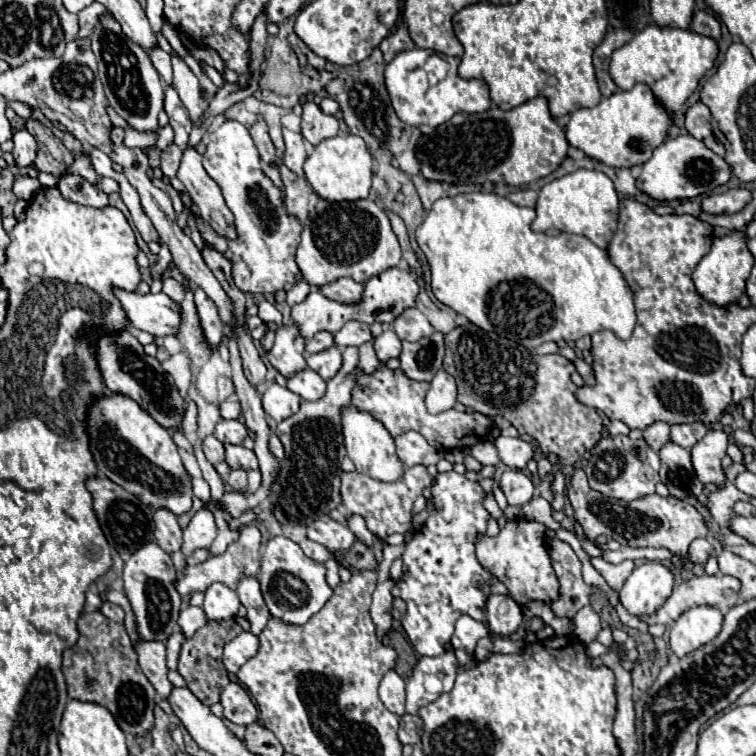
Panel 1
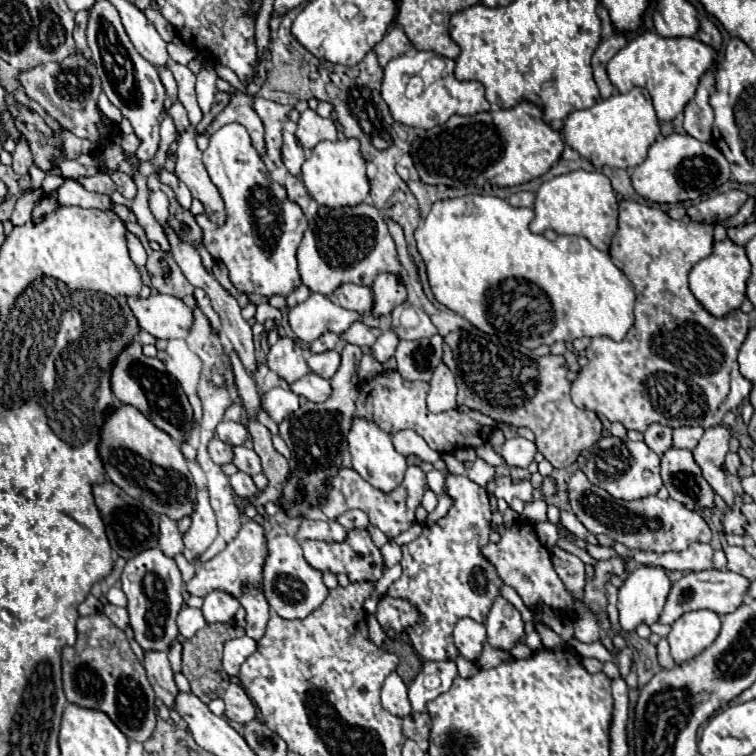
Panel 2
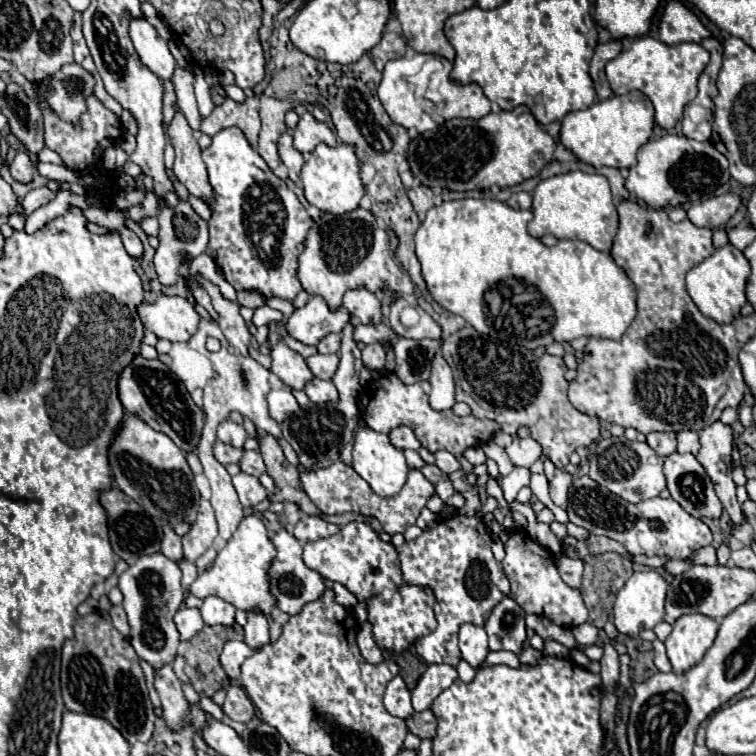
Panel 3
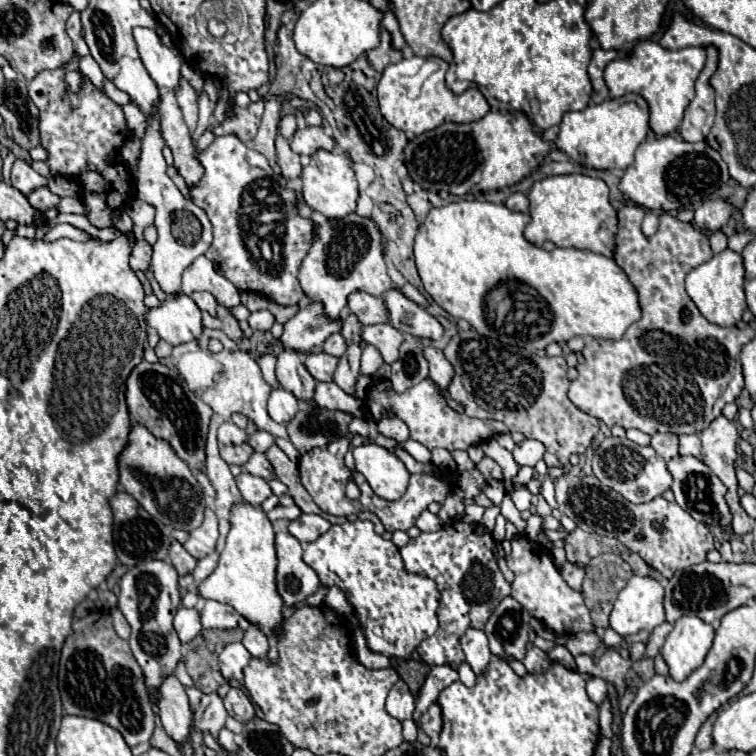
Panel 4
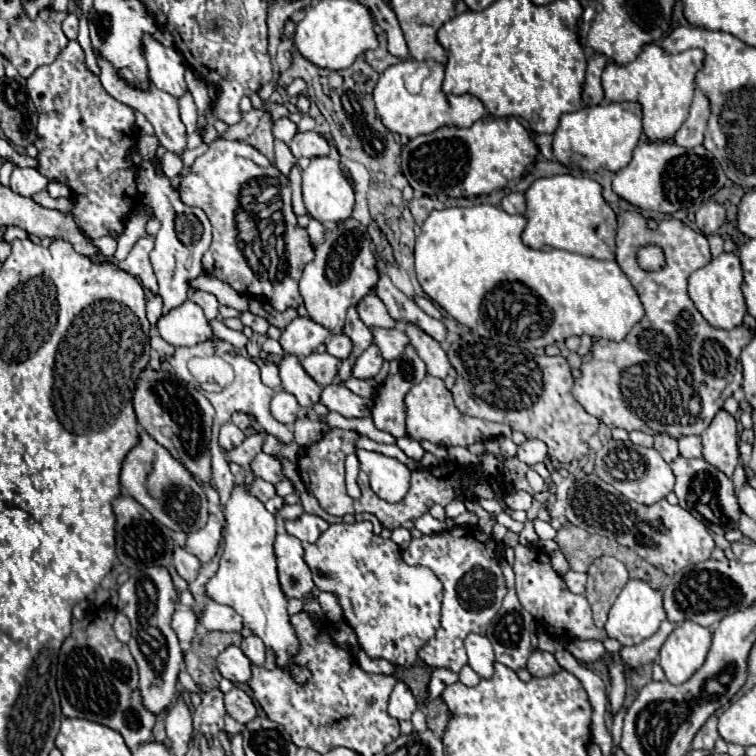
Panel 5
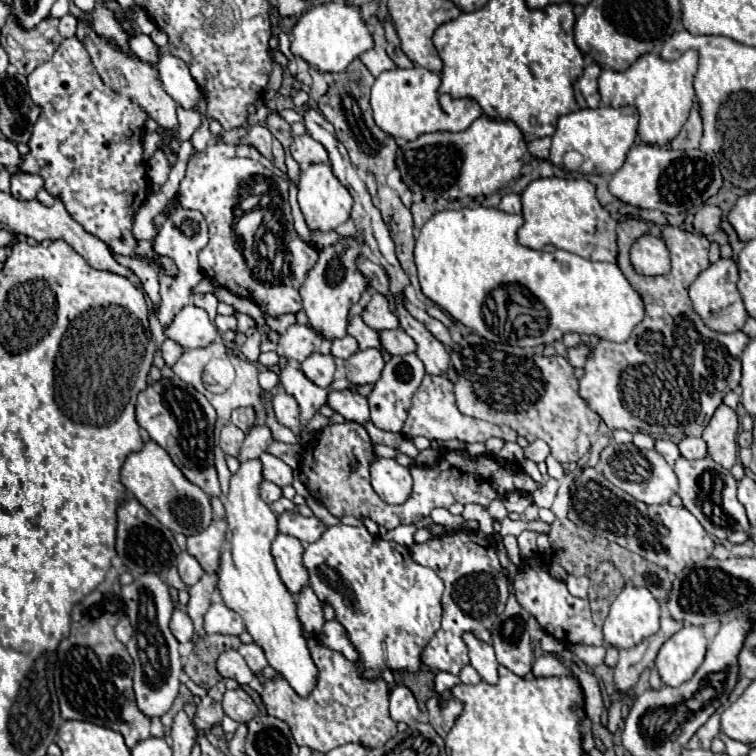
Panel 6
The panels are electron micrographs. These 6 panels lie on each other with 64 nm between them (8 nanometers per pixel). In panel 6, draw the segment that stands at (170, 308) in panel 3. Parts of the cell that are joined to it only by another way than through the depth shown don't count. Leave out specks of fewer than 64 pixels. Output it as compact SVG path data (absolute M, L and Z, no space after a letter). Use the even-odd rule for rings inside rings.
M194 304L184 306L176 314L172 326L166 328L164 332L168 338L172 338L184 348L202 348L218 340L216 326L208 318L208 314Z

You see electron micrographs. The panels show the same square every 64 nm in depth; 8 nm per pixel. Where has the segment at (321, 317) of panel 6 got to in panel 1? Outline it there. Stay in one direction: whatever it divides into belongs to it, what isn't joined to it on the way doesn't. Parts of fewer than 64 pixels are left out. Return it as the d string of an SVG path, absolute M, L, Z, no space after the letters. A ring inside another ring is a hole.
M368 198L356 202L318 200L316 210L304 222L302 242L296 252L296 262L304 280L316 288L332 284L332 280L338 278L352 278L364 284L372 276L398 266L400 260L400 244L390 228L386 212Z

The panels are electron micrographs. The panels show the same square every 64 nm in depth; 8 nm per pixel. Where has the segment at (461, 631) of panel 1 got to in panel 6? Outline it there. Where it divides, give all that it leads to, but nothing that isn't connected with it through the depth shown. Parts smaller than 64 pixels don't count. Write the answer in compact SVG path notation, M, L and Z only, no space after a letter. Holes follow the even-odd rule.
M468 632L464 634L464 642L470 650L470 664L478 670L482 680L488 682L488 684L496 684L496 680L498 680L498 660L494 656L494 648L486 642L480 642L478 638L474 638Z

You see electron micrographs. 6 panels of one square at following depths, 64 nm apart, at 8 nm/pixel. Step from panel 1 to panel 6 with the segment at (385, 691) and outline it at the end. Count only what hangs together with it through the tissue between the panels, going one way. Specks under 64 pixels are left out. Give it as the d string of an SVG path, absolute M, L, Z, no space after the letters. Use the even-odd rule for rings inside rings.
M396 686L390 692L390 716L394 722L414 722L420 716L414 694L406 686Z

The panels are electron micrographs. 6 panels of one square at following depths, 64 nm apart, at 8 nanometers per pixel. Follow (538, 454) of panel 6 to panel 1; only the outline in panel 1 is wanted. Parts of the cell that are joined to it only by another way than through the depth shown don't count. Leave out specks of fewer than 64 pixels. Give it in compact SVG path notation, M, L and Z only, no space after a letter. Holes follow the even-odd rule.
M500 436L496 440L496 448L498 448L498 454L500 454L502 462L510 468L516 468L516 470L526 470L526 464L534 454L532 444L524 442L522 438L504 438L504 436Z

